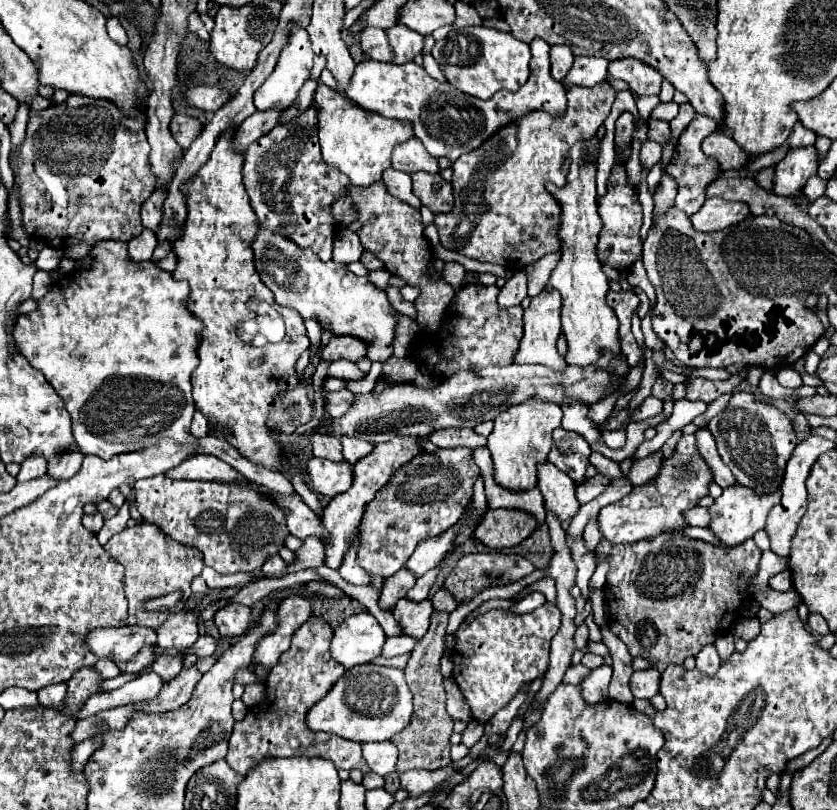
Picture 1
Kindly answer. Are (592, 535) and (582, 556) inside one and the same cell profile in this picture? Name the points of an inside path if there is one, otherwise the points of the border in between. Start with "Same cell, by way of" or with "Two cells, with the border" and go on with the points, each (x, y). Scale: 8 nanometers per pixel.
Two cells, with the border (582, 535), (585, 541), (585, 546), (594, 551)

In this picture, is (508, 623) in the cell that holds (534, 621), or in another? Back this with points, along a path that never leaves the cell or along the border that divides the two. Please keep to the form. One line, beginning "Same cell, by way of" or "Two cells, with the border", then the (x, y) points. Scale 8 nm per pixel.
Same cell, by way of (522, 632), (512, 638)

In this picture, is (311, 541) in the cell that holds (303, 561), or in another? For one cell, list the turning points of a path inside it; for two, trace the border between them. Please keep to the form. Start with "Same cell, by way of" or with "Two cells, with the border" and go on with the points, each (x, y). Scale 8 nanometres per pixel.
Same cell, by way of (304, 551)

